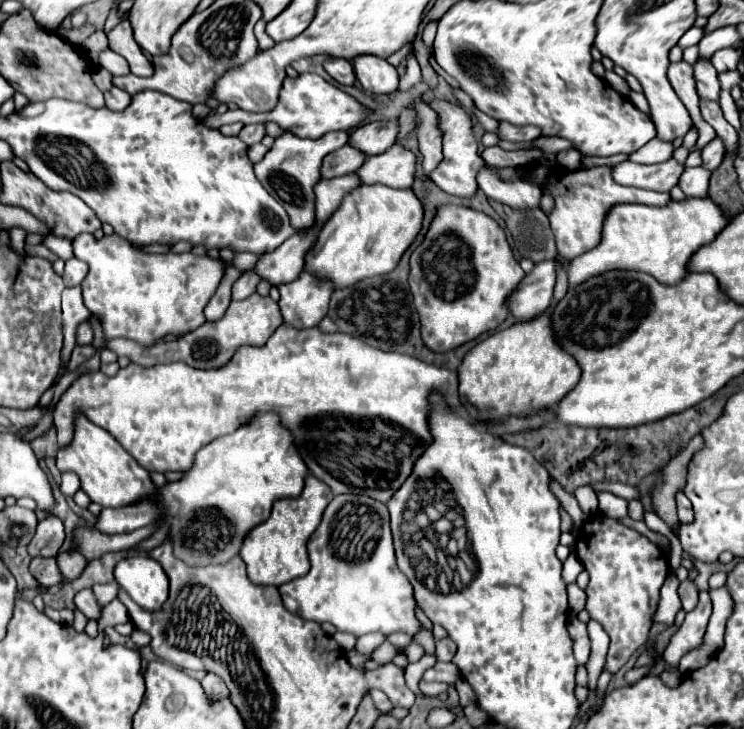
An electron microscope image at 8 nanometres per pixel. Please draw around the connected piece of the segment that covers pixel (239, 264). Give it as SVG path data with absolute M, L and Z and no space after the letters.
M236 253L234 259L231 262L228 262L226 265L234 266L242 272L245 272L251 270L254 267L258 257L258 255L251 253Z

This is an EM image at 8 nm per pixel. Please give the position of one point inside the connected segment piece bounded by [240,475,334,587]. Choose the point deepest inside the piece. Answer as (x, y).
(274, 552)

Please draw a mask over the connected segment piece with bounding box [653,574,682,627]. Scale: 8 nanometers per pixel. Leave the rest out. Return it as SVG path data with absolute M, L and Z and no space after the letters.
M668 575L660 590L660 601L653 622L664 623L668 627L673 626L676 614L682 608L677 592L679 585L680 582L675 575Z

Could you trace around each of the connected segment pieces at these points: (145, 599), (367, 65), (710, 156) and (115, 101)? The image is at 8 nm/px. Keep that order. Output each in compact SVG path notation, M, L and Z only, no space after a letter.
M126 557L114 568L114 578L146 611L158 611L168 599L168 577L150 557Z
M378 55L354 57L354 73L364 91L370 91L374 95L386 95L398 87L396 69Z
M716 137L702 149L702 167L714 171L722 163L722 141Z
M112 87L110 91L106 91L104 99L106 99L106 107L114 109L114 111L122 111L130 105L130 95L122 93L118 87Z

